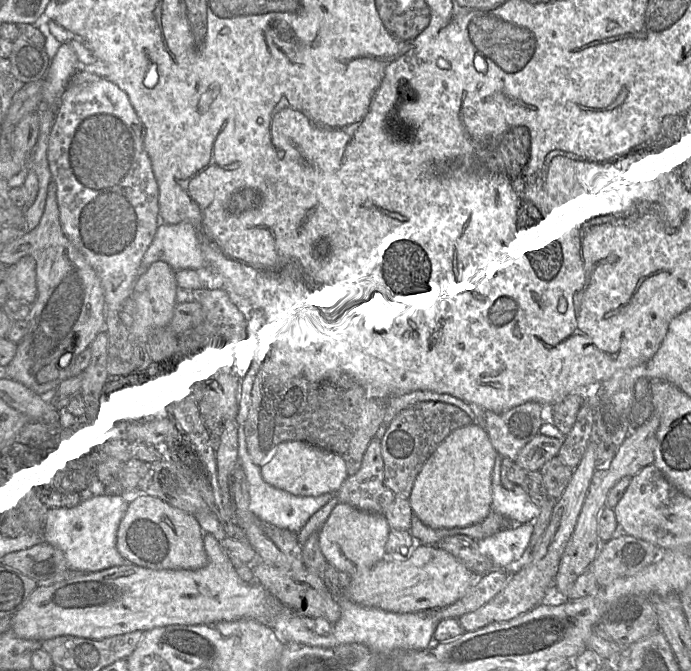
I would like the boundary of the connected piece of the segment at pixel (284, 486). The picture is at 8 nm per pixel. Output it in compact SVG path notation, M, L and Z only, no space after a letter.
M300 440L279 443L260 465L260 473L268 484L296 496L335 494L348 477L345 461L339 454Z

